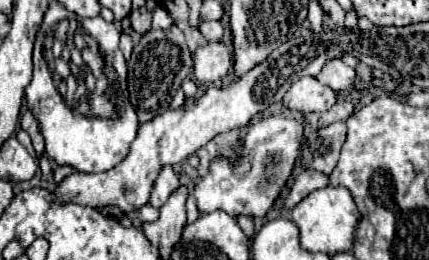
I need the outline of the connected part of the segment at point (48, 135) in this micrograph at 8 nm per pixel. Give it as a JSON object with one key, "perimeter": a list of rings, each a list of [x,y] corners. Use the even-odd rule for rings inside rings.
{"perimeter":[[[41,34],[35,42],[33,50],[33,80],[25,90],[27,108],[33,112],[33,116],[39,122],[41,134],[45,138],[45,152],[51,160],[57,164],[69,164],[73,170],[79,172],[105,172],[111,166],[119,164],[137,134],[137,114],[133,110],[127,95],[121,96],[121,104],[117,104],[117,116],[115,118],[101,118],[101,116],[83,116],[77,110],[71,110],[61,94],[57,92],[51,72],[47,68],[47,62],[43,58],[43,40]]]}

